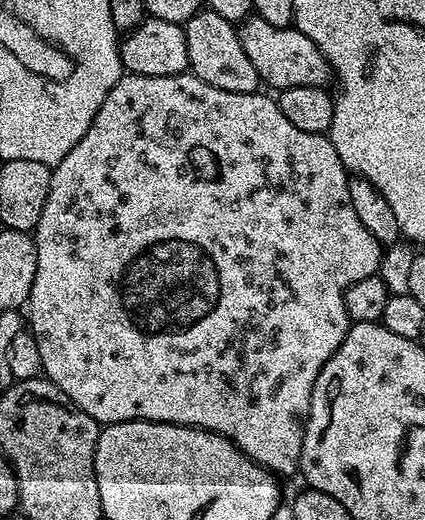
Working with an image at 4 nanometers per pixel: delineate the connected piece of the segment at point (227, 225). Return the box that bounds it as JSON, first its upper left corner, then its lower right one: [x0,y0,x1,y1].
[27,72,383,478]

